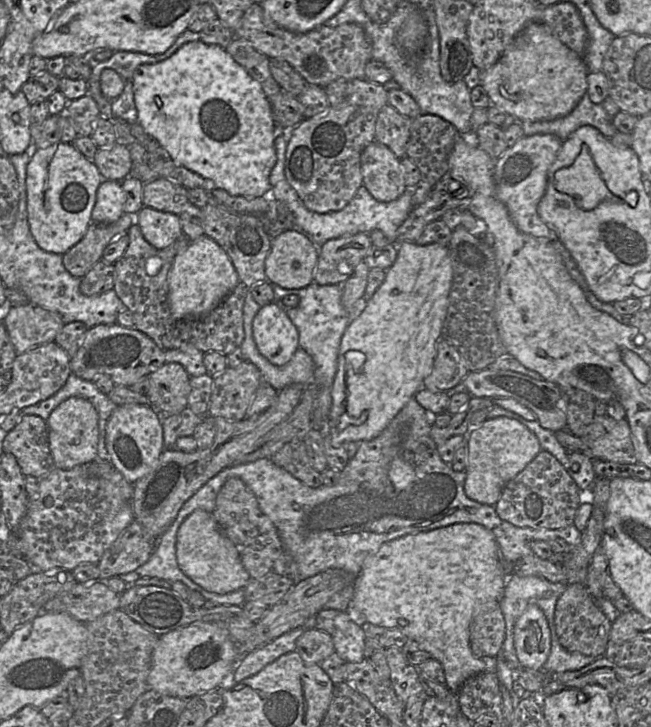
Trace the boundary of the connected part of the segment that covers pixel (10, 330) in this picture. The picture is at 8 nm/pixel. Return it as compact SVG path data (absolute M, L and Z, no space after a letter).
M31 303L7 305L3 323L16 354L47 342L55 342L56 335L65 324L58 313Z

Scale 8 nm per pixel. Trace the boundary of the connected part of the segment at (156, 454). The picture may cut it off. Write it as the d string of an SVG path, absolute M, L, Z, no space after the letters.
M117 405L106 425L106 449L109 454L109 461L111 461L112 465L123 474L128 482L135 483L155 468L164 450L162 417L149 405Z

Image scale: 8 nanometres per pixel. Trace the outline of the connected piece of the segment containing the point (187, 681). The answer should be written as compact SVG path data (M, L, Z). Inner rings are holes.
M194 622L192 624L179 627L173 631L170 631L164 635L159 636L158 642L152 654L152 665L147 678L148 688L154 689L158 692L161 692L163 694L167 694L170 696L189 699L190 697L196 694L205 693L218 688L221 684L225 682L225 677L229 673L234 671L237 663L238 663L238 658L237 658L236 644L232 641L232 639L230 638L225 628L221 628L216 624L212 624L209 622Z

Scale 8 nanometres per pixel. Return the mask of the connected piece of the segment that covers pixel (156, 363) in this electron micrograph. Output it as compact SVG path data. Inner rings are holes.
M116 322L100 324L87 329L77 352L70 358L70 368L87 381L96 374L106 374L115 385L130 387L165 364L164 351L135 327L123 327Z

